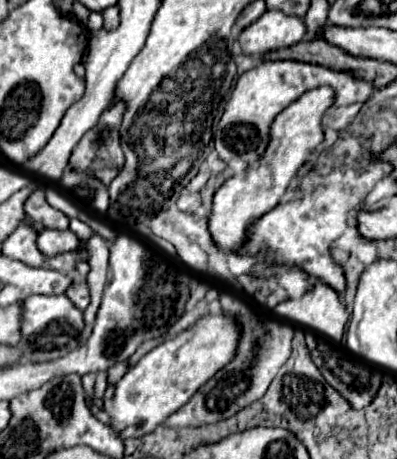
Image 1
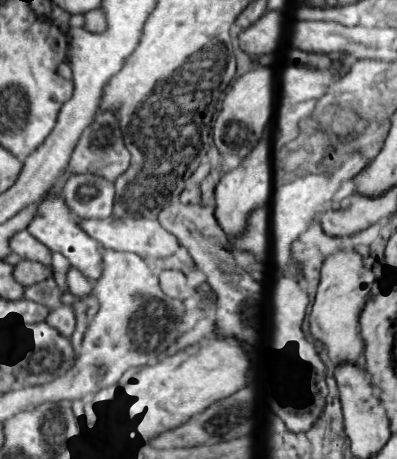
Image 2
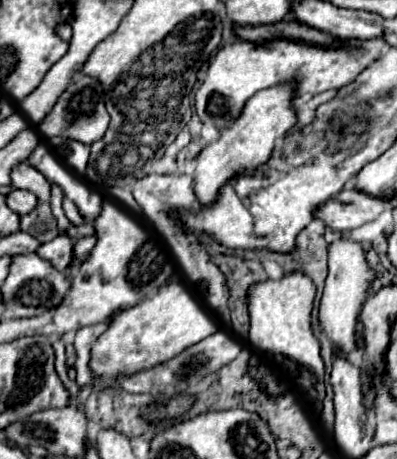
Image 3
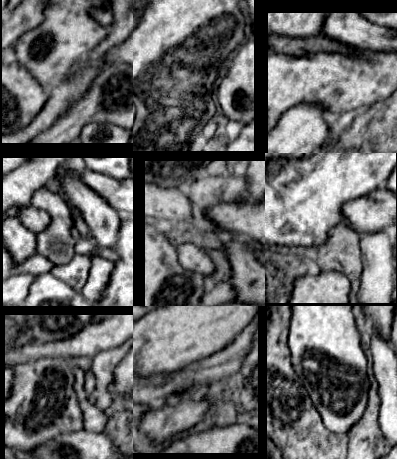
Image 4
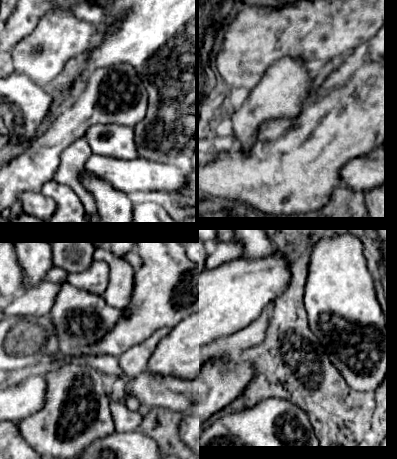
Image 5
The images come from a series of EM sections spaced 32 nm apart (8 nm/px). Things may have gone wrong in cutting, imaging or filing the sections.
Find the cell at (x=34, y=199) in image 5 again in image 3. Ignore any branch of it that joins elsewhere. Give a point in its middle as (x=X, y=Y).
(x=21, y=202)

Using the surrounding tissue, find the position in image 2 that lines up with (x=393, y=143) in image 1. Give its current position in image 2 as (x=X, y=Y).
(x=358, y=139)

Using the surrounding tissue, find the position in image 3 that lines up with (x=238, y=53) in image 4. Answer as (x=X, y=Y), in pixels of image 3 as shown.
(x=212, y=55)

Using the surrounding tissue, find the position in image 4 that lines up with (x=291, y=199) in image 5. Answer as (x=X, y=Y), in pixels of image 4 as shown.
(x=285, y=233)

